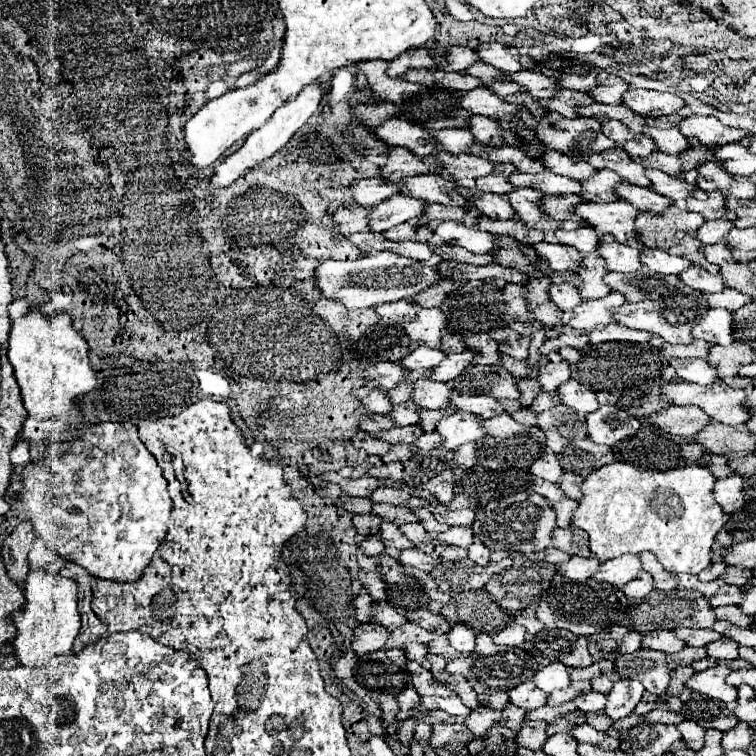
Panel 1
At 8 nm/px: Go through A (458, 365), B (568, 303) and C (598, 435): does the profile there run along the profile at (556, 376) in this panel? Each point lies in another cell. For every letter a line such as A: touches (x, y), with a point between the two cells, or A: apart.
A: apart
B: apart
C: apart

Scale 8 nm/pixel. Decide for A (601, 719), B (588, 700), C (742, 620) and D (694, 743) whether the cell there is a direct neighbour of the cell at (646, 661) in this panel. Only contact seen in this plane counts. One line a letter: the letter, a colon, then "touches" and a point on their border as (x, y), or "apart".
A: apart
B: apart
C: apart
D: apart

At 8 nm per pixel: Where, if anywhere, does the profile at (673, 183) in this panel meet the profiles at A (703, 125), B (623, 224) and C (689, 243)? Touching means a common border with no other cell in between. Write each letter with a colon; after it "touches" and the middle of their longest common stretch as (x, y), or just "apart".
A: apart
B: apart
C: apart

